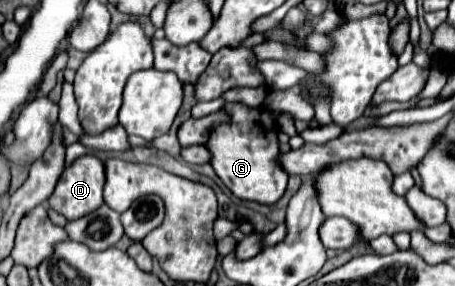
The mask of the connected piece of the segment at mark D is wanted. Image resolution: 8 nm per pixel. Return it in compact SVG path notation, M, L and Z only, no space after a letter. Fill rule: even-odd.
M96 155L74 159L58 179L48 207L62 213L68 221L80 219L100 207L104 187L104 163Z

